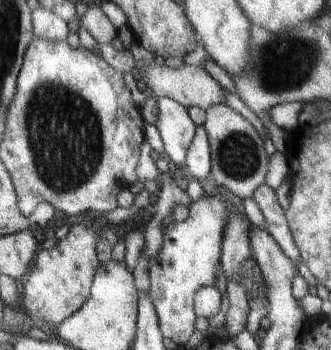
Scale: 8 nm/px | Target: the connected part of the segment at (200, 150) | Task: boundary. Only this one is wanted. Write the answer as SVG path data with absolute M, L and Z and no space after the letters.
M204 125L197 128L197 136L189 148L187 166L184 169L188 178L198 179L203 183L210 183L213 171L213 152L209 134Z

